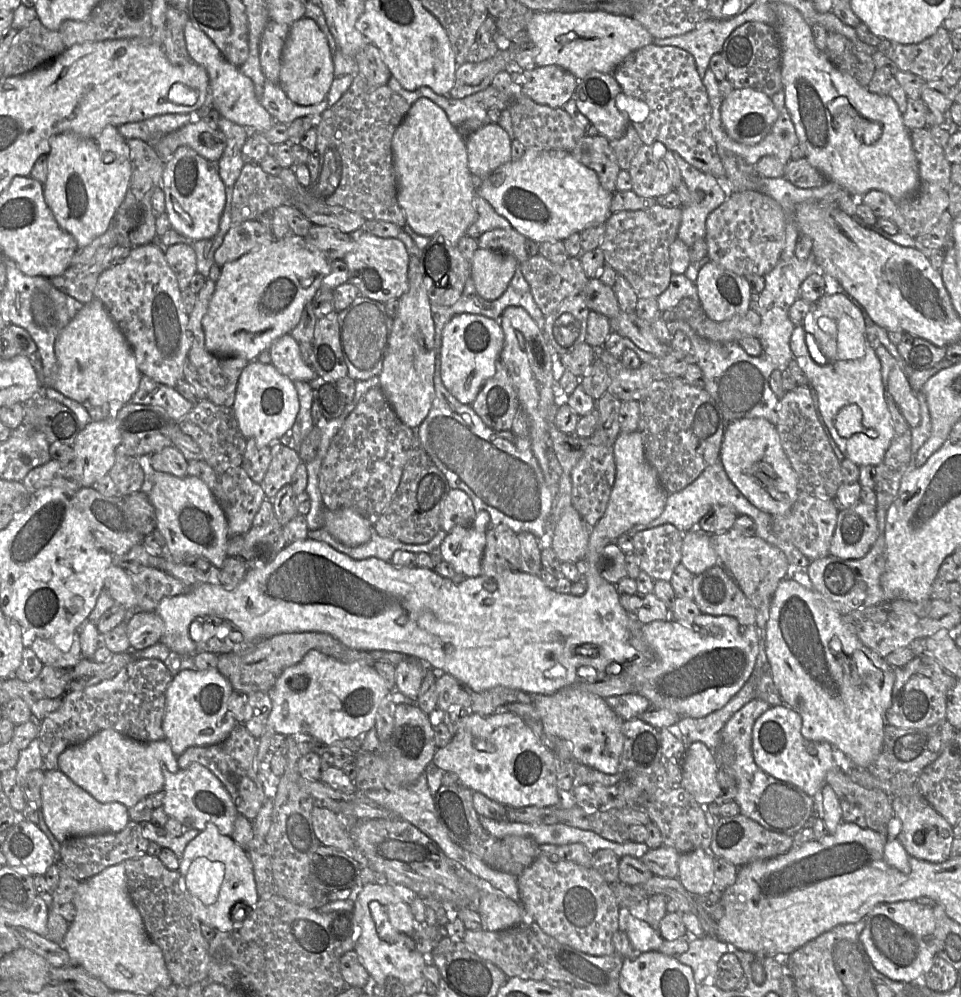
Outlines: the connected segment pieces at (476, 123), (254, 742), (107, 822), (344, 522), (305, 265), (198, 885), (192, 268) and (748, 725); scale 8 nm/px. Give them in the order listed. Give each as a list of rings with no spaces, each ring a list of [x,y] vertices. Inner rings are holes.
[[[393,76],[389,79],[387,86],[402,96],[410,105],[420,98],[428,98],[441,107],[448,116],[449,121],[462,134],[475,132],[483,125],[491,123],[488,118],[488,110],[484,107],[482,91],[462,99],[451,99],[439,95],[428,87],[416,90],[404,89]]]
[[[237,723],[222,742],[188,747],[177,757],[177,762],[180,769],[187,768],[191,763],[199,763],[209,769],[229,793],[238,813],[252,822],[268,798],[258,777],[257,753],[258,740],[250,734],[245,724]]]
[[[60,770],[44,772],[41,800],[44,820],[54,837],[60,843],[73,836],[119,832],[130,821],[126,806],[118,802],[98,802]]]
[[[350,508],[324,510],[324,528],[339,542],[350,547],[367,543],[373,533],[372,524]]]
[[[296,235],[273,239],[239,259],[225,263],[202,319],[206,348],[218,355],[238,355],[249,361],[255,360],[259,353],[269,350],[275,340],[290,334],[296,327],[305,305],[312,301],[330,271],[331,261],[307,244],[305,238]]]
[[[208,824],[207,827],[200,831],[198,835],[193,838],[185,847],[183,855],[180,859],[180,866],[178,869],[180,873],[180,879],[179,879],[179,888],[182,893],[185,893],[186,900],[192,905],[194,908],[195,914],[197,918],[200,920],[201,923],[204,923],[212,928],[214,928],[217,931],[227,932],[231,931],[233,929],[233,918],[232,913],[234,912],[233,908],[238,902],[243,902],[243,904],[246,906],[246,909],[243,912],[243,918],[247,915],[246,910],[251,910],[253,906],[256,905],[257,901],[259,900],[259,895],[257,893],[256,888],[256,882],[254,877],[254,871],[252,863],[247,855],[247,851],[245,851],[239,844],[237,844],[231,836],[223,835],[219,832],[217,827],[213,824]]]
[[[178,243],[164,248],[165,259],[173,271],[180,290],[189,287],[197,272],[196,253],[192,245]]]
[[[754,698],[739,709],[725,724],[720,742],[714,752],[718,768],[732,775],[738,787],[735,797],[740,813],[757,822],[765,829],[793,836],[806,828],[814,813],[814,798],[796,785],[779,780],[765,773],[754,761],[752,753],[752,729],[755,721],[771,706],[764,700]]]

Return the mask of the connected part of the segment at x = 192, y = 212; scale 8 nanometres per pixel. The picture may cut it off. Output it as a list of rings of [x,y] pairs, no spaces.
[[[187,146],[178,147],[165,162],[161,188],[165,195],[165,212],[172,228],[193,241],[211,238],[219,229],[226,194],[215,163]]]

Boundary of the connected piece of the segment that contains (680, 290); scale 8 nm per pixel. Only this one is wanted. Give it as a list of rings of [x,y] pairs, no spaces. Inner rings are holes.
[[[707,255],[697,262],[691,262],[685,274],[672,274],[668,288],[657,297],[660,313],[676,307],[684,298],[699,301],[695,282],[700,269],[709,261]]]

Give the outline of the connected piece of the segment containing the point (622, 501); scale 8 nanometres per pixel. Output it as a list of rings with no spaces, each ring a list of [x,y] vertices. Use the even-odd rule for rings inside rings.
[[[638,431],[629,433],[620,432],[615,440],[613,448],[616,466],[615,483],[603,517],[593,528],[591,528],[589,534],[589,544],[581,562],[582,579],[587,585],[587,590],[581,596],[574,596],[570,593],[557,593],[554,589],[551,590],[547,588],[539,575],[531,575],[520,570],[503,571],[492,577],[480,575],[476,578],[466,578],[460,584],[454,584],[450,579],[440,576],[434,570],[398,567],[393,565],[391,562],[386,562],[374,557],[365,560],[354,560],[346,554],[335,550],[325,542],[307,538],[306,540],[286,545],[286,547],[268,564],[262,567],[249,569],[244,579],[231,591],[227,591],[219,585],[199,583],[190,587],[190,591],[186,594],[161,599],[156,607],[156,613],[161,617],[164,623],[164,633],[160,642],[165,644],[170,651],[193,657],[199,652],[197,651],[196,642],[194,642],[189,635],[190,624],[196,618],[219,618],[229,621],[234,628],[238,629],[242,633],[245,640],[249,643],[256,643],[260,640],[269,639],[278,634],[319,632],[331,635],[351,649],[363,651],[382,650],[402,653],[408,656],[408,658],[417,658],[422,663],[429,664],[430,667],[434,669],[444,671],[446,674],[449,674],[466,684],[475,692],[482,692],[497,686],[503,686],[523,691],[529,695],[550,696],[568,686],[590,684],[591,682],[603,680],[605,671],[606,673],[620,674],[628,665],[634,663],[638,657],[644,656],[629,643],[627,625],[630,614],[622,607],[619,598],[620,594],[617,591],[616,586],[607,582],[599,574],[596,567],[597,559],[599,553],[607,544],[614,543],[617,538],[625,534],[632,527],[648,523],[659,517],[665,508],[668,494],[662,488],[656,471],[645,458],[642,438]]]

